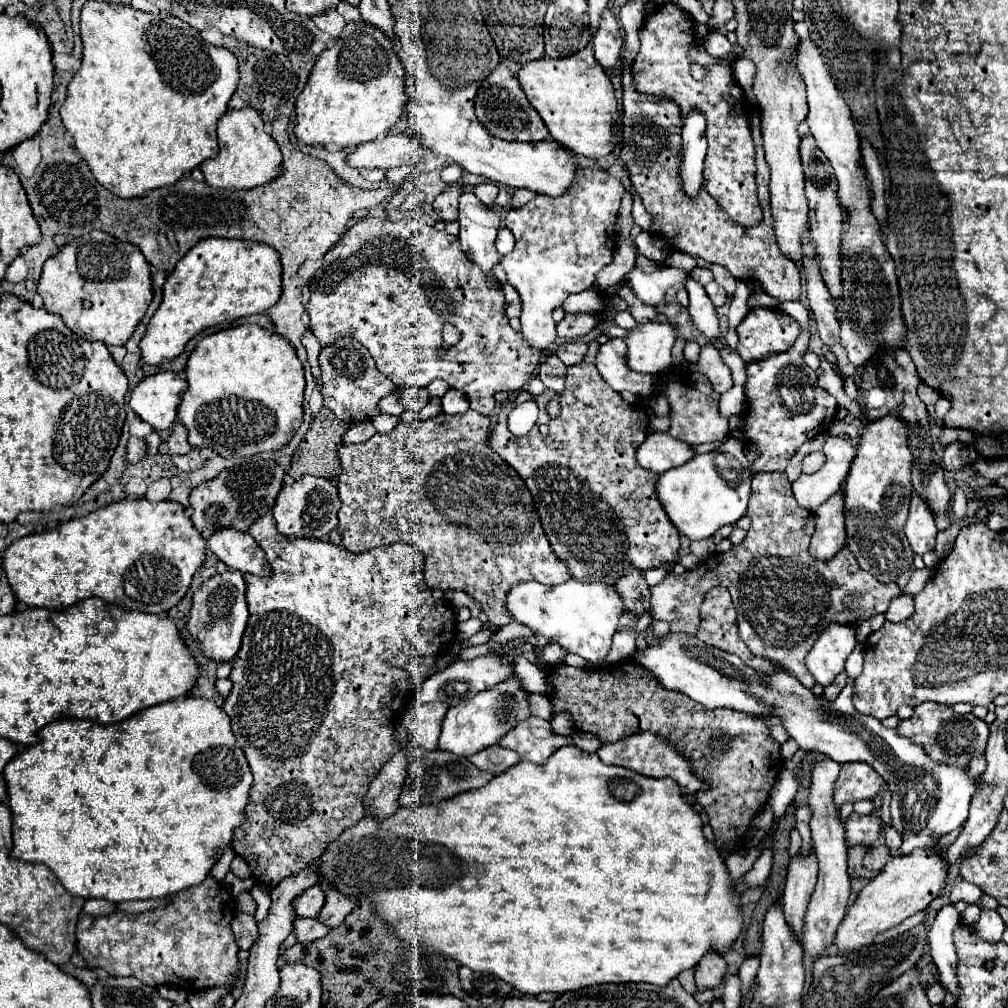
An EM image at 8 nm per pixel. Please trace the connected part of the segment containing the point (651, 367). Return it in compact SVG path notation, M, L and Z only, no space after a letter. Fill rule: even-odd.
M670 322L638 324L624 338L628 346L628 366L644 374L668 372L668 368L672 366L672 346L676 338L678 326Z

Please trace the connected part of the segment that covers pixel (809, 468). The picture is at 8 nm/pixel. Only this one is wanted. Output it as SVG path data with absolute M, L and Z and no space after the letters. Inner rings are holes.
M812 452L802 460L802 472L812 474L812 472L820 470L822 464L824 464L824 454L822 452Z

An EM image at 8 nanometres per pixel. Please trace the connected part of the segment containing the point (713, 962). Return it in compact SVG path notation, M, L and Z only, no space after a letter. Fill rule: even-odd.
M708 950L702 960L694 966L694 972L696 972L696 986L698 990L704 990L704 988L716 988L724 974L726 974L726 962L724 958L714 952L714 950Z

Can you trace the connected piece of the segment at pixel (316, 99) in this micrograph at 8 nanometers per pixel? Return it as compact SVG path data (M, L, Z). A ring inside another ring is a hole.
M362 20L350 22L336 44L320 54L304 90L296 98L294 134L298 142L310 146L334 144L350 150L388 134L402 116L406 100L404 68L394 44L370 24L362 24Z

